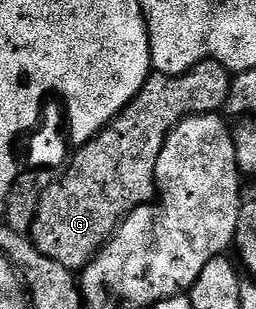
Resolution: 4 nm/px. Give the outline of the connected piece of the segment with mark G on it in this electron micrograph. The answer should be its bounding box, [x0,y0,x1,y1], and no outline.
[29,60,232,272]

